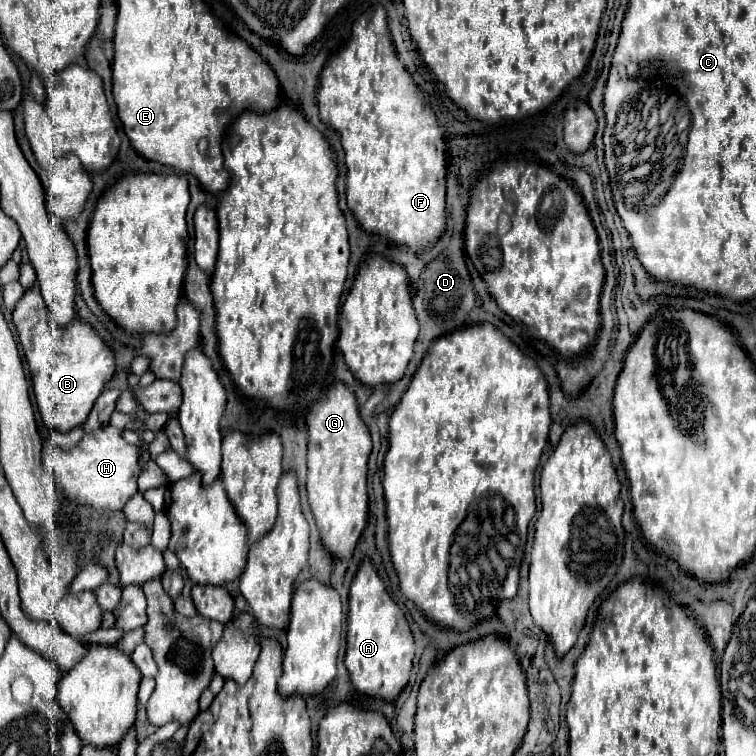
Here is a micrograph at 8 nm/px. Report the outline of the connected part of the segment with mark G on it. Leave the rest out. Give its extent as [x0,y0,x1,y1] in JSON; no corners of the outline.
[306,384,372,560]

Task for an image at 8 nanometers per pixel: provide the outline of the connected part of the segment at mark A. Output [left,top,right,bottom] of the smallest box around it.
[346,560,414,702]

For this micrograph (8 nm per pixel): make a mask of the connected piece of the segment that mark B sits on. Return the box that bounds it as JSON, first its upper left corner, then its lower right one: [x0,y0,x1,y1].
[12,288,114,432]

